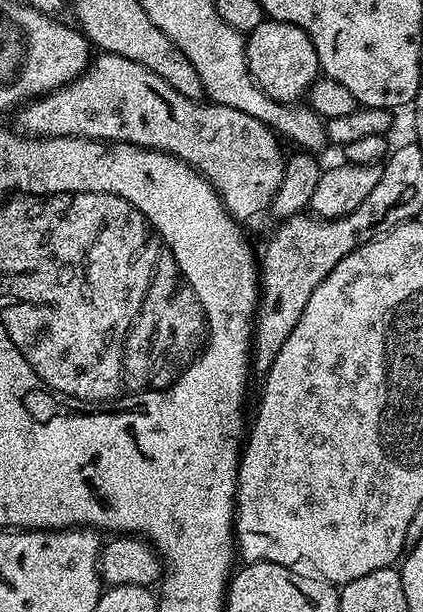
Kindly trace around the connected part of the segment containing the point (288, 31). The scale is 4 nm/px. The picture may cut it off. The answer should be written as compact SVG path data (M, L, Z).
M268 17L254 31L248 32L245 40L245 56L247 57L247 65L253 80L279 103L293 105L298 101L304 100L309 94L309 86L318 79L321 71L321 62L315 53L315 45L308 33L301 27Z

